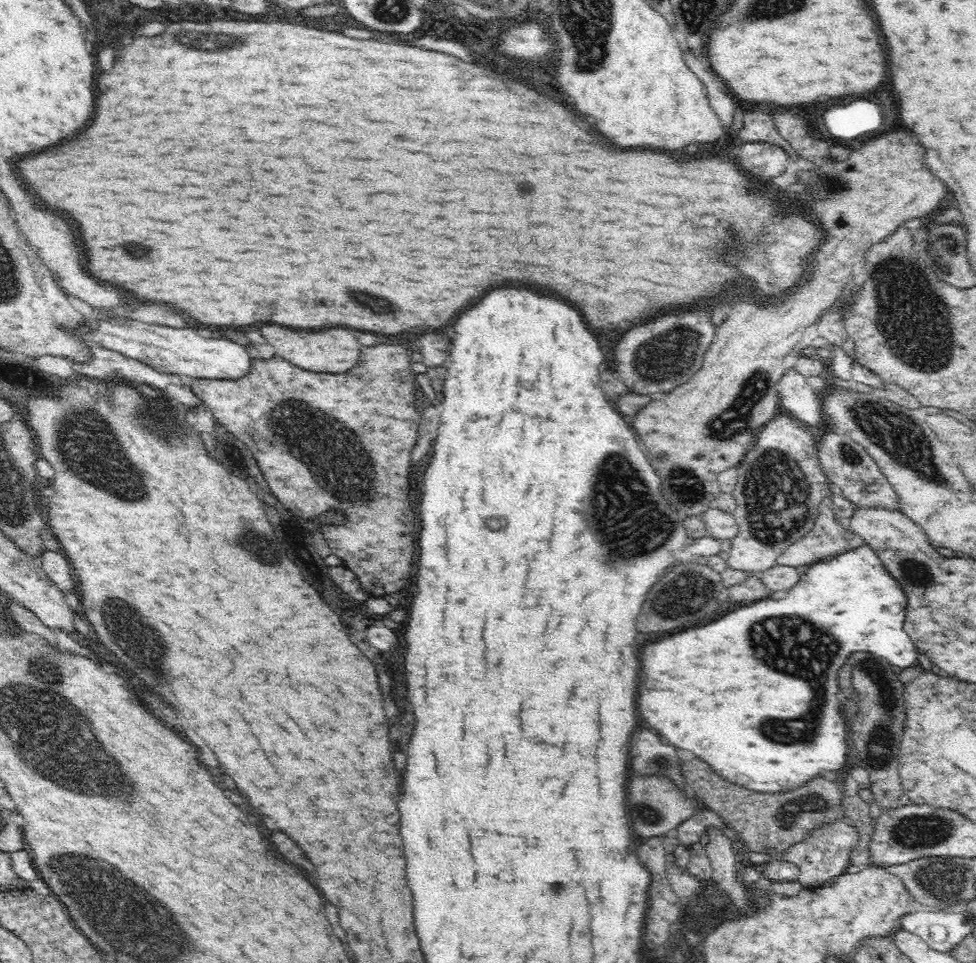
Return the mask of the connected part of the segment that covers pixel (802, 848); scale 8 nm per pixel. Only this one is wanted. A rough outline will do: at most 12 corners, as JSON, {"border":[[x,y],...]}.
{"border":[[824,823],[788,846],[804,891],[825,888],[851,862],[857,830]]}

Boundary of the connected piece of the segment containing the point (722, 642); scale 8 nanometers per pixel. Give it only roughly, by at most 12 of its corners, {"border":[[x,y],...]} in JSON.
{"border":[[870,545],[644,646],[638,710],[759,793],[848,756],[838,670],[918,664]]}

